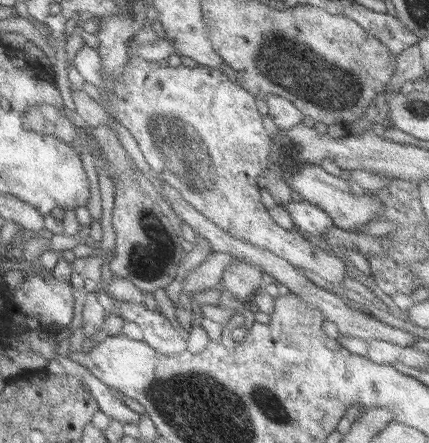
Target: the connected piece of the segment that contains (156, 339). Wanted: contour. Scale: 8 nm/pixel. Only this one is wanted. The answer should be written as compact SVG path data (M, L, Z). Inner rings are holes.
M120 301L117 305L123 319L140 327L144 343L167 356L178 356L186 352L189 339L185 332L176 330L162 313L148 310L144 302Z

